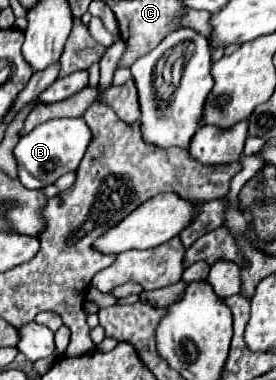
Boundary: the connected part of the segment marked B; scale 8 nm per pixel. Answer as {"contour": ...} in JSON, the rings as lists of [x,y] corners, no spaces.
{"contour":[[[82,117],[76,119],[52,119],[38,127],[34,127],[28,135],[24,135],[16,149],[16,161],[18,161],[18,179],[28,189],[42,189],[46,185],[52,185],[60,175],[68,171],[76,171],[88,145],[92,141],[90,127]]]}

